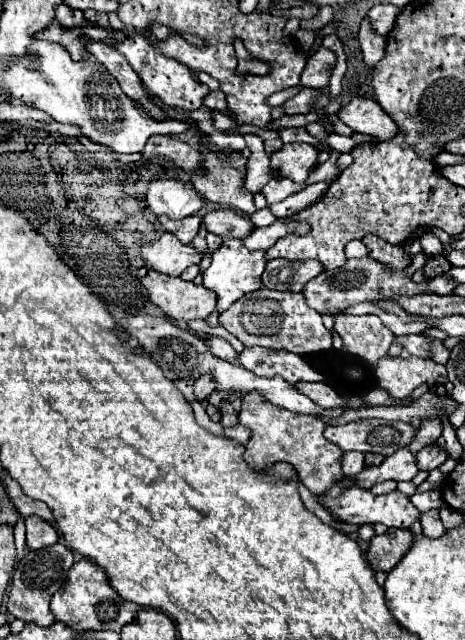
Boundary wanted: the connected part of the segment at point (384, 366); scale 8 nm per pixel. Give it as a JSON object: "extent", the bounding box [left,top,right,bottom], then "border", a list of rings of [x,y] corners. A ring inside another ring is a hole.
{"extent":[373,357,447,399],"border":[[[383,357],[375,365],[373,373],[377,377],[379,387],[385,389],[391,399],[407,399],[411,391],[421,383],[433,385],[443,379],[447,383],[445,365],[421,357]]]}

